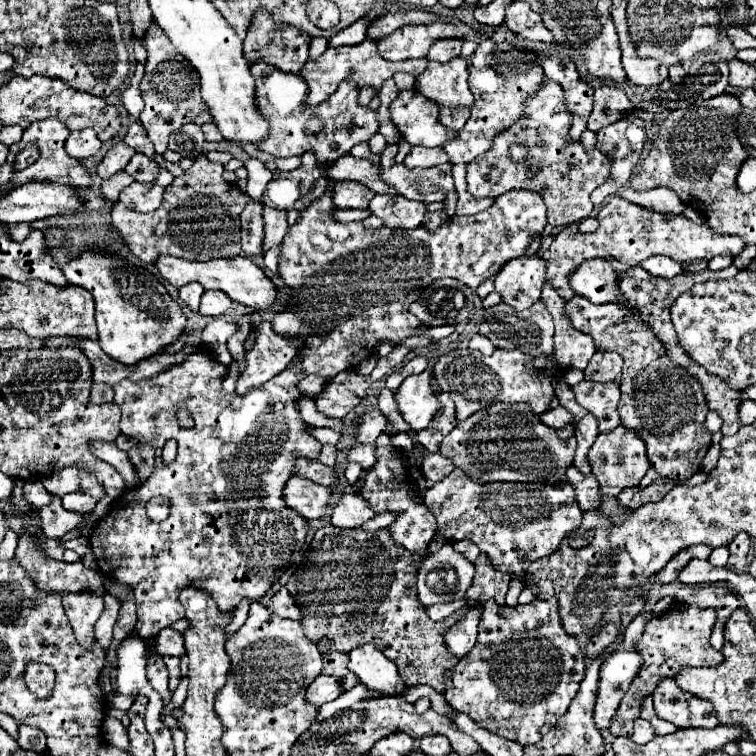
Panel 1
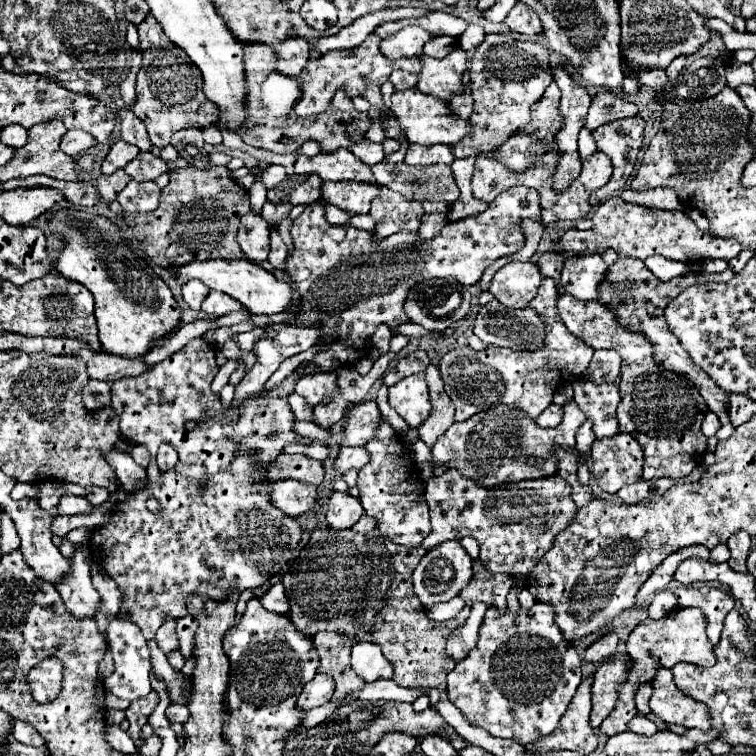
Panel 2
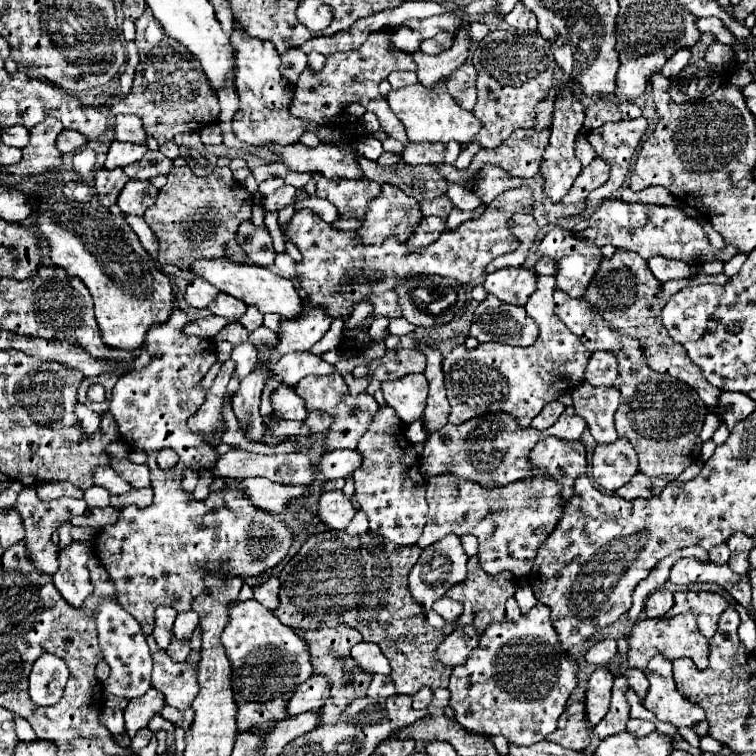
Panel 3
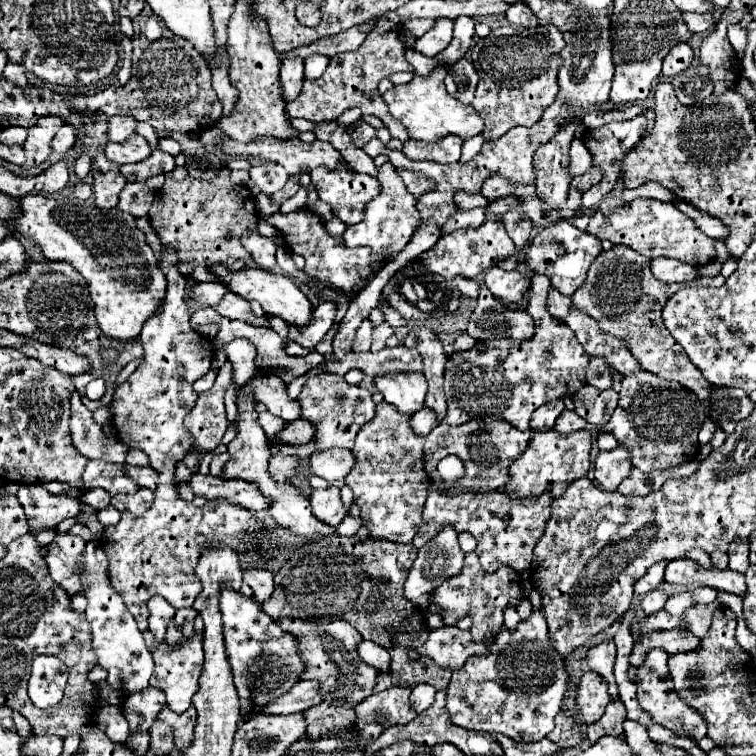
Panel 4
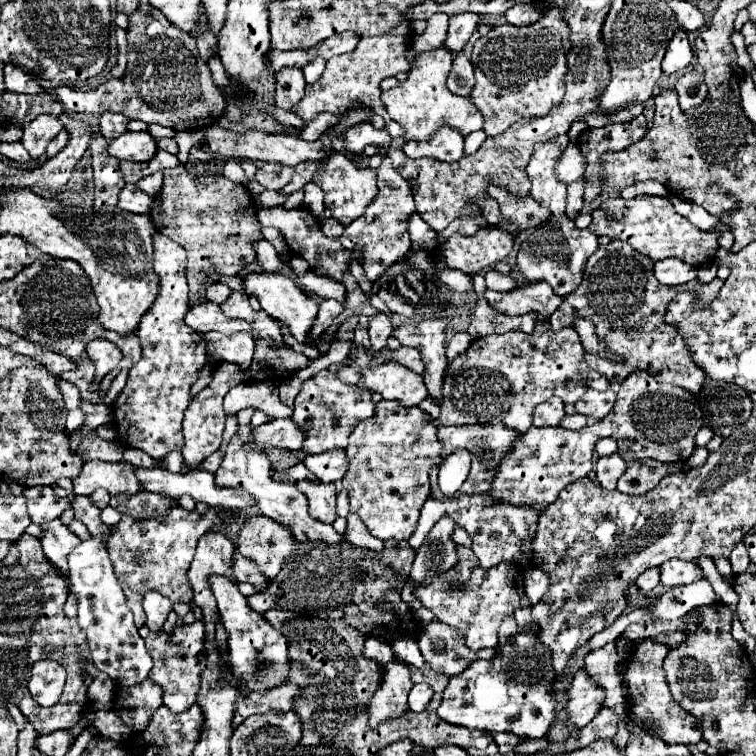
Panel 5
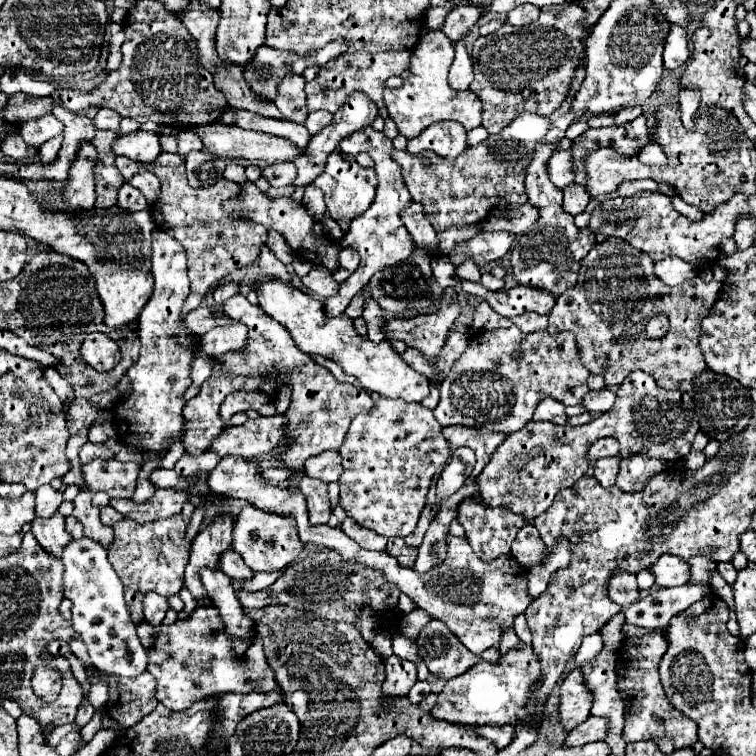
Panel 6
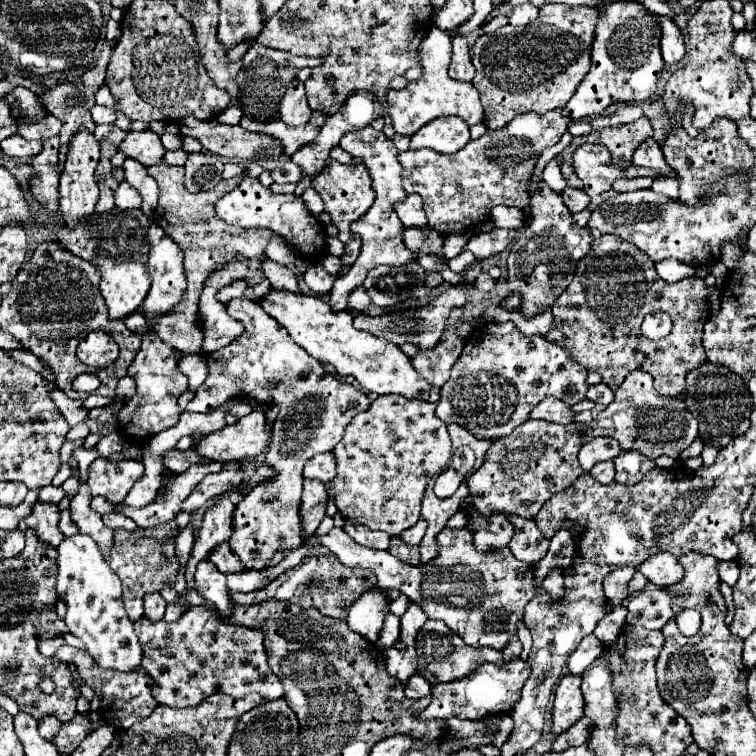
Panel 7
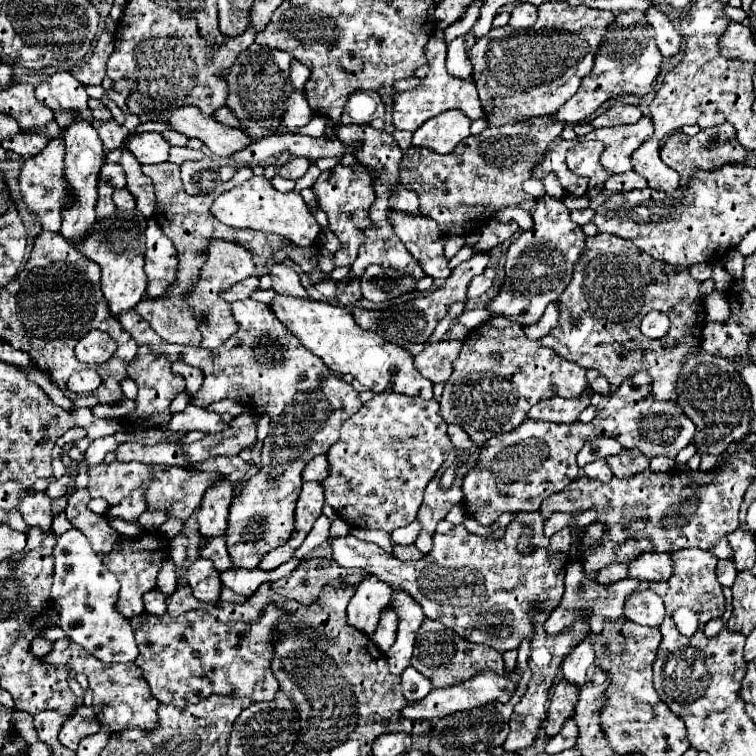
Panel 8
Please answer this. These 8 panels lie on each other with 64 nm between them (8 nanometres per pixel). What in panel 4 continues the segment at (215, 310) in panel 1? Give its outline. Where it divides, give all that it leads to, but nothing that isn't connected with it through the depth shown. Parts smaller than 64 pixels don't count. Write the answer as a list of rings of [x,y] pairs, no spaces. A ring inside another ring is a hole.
[[[228,292],[222,302],[218,302],[218,306],[214,306],[216,312],[220,312],[224,318],[236,318],[236,320],[246,320],[246,322],[252,322],[256,326],[266,326],[268,328],[268,316],[254,316],[250,312],[250,302]]]

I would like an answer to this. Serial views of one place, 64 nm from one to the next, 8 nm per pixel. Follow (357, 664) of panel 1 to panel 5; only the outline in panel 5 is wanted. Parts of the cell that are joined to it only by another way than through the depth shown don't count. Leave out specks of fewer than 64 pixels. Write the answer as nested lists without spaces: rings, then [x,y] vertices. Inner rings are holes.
[[[366,638],[362,654],[366,654],[366,658],[370,658],[370,660],[382,664],[382,666],[386,666],[394,658],[394,652],[392,652],[390,644],[382,642],[380,638]]]

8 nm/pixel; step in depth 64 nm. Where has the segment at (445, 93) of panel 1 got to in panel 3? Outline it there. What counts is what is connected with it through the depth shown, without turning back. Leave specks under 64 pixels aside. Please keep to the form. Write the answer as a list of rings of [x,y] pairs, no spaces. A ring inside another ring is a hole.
[[[464,22],[454,38],[454,46],[434,58],[426,58],[422,52],[412,54],[416,66],[418,66],[418,80],[422,86],[432,88],[438,82],[446,82],[456,68],[460,68],[466,62],[468,56],[468,22]]]

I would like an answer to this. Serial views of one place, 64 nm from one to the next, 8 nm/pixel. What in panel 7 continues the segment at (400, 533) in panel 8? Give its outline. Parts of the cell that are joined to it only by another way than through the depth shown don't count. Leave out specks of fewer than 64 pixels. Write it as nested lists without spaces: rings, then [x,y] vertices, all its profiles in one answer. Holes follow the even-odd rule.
[[[420,518],[420,520],[416,522],[416,526],[412,526],[412,528],[404,530],[404,532],[400,534],[400,538],[402,538],[406,544],[420,544],[420,540],[422,540],[424,532],[426,532],[426,520],[424,520],[424,518]]]

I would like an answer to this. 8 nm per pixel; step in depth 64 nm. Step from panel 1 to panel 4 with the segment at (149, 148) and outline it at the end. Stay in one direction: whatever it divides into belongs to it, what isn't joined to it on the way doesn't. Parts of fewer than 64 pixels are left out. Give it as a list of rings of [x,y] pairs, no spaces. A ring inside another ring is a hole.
[[[110,116],[108,118],[108,140],[124,142],[136,134],[136,120],[130,116]]]

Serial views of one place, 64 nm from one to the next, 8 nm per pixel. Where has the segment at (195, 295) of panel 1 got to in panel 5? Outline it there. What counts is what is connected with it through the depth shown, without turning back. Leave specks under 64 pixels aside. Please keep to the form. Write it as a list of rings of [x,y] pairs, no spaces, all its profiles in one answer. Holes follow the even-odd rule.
[[[208,284],[204,288],[204,298],[214,304],[222,304],[228,298],[228,286],[226,284]]]

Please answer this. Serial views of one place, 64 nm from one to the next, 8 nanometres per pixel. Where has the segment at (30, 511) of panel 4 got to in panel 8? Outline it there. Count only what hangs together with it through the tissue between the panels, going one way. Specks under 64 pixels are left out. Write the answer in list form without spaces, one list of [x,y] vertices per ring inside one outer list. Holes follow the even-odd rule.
[[[68,468],[68,474],[66,474],[66,476],[62,476],[60,480],[52,480],[52,482],[48,484],[48,488],[44,490],[44,494],[48,494],[52,500],[54,500],[54,498],[62,498],[62,496],[66,494],[66,484],[68,484],[68,480],[70,480],[70,468]]]

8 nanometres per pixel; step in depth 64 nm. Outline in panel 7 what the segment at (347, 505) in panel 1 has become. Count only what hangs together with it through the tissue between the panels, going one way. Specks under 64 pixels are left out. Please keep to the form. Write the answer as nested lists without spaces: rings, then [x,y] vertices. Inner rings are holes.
[[[304,480],[302,504],[300,504],[300,518],[302,518],[302,538],[314,532],[326,516],[328,494],[322,482],[318,480]]]

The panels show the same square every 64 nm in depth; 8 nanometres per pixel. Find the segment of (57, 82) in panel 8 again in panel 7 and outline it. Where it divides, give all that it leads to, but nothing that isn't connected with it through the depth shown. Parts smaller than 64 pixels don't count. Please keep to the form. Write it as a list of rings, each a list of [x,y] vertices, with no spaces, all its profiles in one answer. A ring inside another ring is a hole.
[[[70,82],[46,88],[44,94],[40,94],[40,100],[44,100],[46,110],[62,120],[62,132],[60,132],[60,162],[58,172],[62,172],[62,162],[66,162],[66,146],[70,146],[70,136],[74,136],[74,130],[90,130],[94,132],[96,124],[90,116],[90,112],[84,108],[84,100],[76,86]]]

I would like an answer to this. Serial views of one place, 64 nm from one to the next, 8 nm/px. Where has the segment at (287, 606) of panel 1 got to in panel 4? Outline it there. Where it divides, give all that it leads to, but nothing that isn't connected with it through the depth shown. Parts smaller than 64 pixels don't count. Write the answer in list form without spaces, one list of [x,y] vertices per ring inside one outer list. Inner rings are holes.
[[[246,568],[242,570],[244,582],[254,590],[258,602],[266,602],[274,592],[274,574],[260,570],[260,568]]]

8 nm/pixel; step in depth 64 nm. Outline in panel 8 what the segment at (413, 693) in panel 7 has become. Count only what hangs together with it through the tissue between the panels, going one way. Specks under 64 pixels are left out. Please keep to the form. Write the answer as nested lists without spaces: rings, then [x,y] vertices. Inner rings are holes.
[[[406,668],[402,672],[402,692],[406,696],[406,700],[422,700],[426,698],[426,694],[430,692],[432,684],[426,676],[422,676],[416,668]]]

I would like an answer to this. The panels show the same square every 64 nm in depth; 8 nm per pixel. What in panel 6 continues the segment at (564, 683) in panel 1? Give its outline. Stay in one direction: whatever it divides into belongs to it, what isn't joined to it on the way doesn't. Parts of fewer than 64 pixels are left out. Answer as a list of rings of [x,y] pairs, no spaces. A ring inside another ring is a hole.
[[[524,642],[518,644],[516,650],[506,652],[500,656],[498,662],[478,662],[468,672],[460,674],[454,680],[448,680],[444,692],[438,694],[438,704],[432,710],[432,716],[438,720],[464,724],[464,726],[532,726],[540,728],[544,720],[546,704],[534,702],[538,706],[536,716],[532,716],[526,706],[532,698],[532,692],[540,686],[542,680],[542,666],[538,666],[538,658],[534,658],[532,644],[526,646]]]

